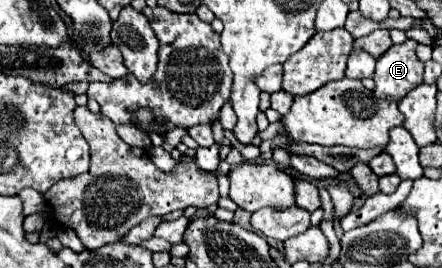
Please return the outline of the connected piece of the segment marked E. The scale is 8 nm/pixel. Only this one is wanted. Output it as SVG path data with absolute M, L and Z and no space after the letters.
M407 40L393 44L379 60L375 68L373 94L383 100L399 102L409 90L423 82L423 62L415 54L417 42Z

